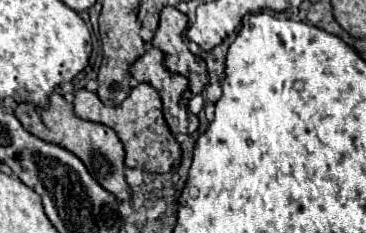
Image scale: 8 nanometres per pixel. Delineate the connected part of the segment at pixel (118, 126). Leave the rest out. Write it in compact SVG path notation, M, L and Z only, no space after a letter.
M140 83L130 91L130 95L116 107L106 107L96 93L90 93L86 89L76 91L74 99L74 113L80 119L86 121L96 121L102 123L110 129L114 129L124 145L126 151L126 167L136 167L136 169L146 169L152 173L168 173L172 167L180 163L180 145L176 143L174 135L170 133L164 115L162 115L162 101L156 89L148 83Z

